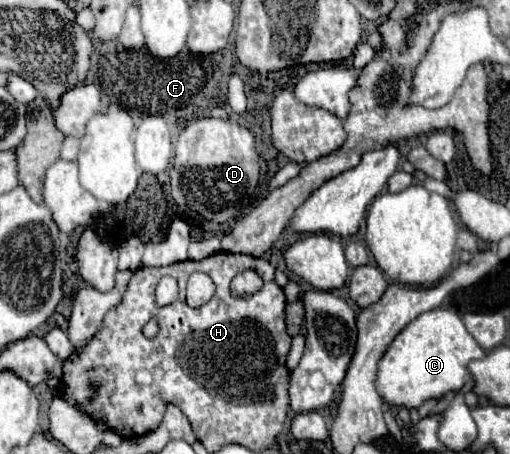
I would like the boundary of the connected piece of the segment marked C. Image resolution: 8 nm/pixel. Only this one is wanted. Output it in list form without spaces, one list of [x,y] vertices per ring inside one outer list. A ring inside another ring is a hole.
[[[432,309],[410,321],[392,341],[378,365],[376,385],[388,405],[420,407],[430,397],[442,397],[448,391],[460,391],[470,381],[468,363],[484,357],[486,351],[466,331],[454,309]]]

